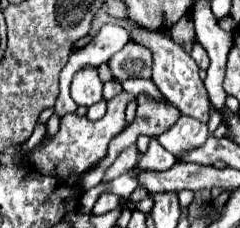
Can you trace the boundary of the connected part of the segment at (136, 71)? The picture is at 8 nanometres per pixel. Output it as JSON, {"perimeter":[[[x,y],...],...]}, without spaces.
{"perimeter":[[[129,41],[117,55],[109,59],[109,67],[115,79],[151,79],[153,55],[145,45]]]}

